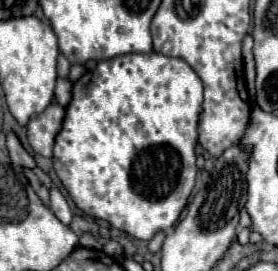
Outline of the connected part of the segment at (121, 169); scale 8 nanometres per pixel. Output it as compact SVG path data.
M130 53L130 55L118 55L106 61L100 61L92 71L84 73L72 87L72 101L66 107L66 117L64 117L64 127L56 137L54 145L54 171L60 177L64 189L70 193L72 201L86 211L92 217L108 221L112 227L136 237L136 239L152 239L158 231L172 231L174 223L178 221L182 209L188 203L188 197L192 193L194 181L196 181L196 143L198 143L198 121L200 121L200 111L202 111L202 81L200 77L184 63L182 59L166 57L160 53Z

